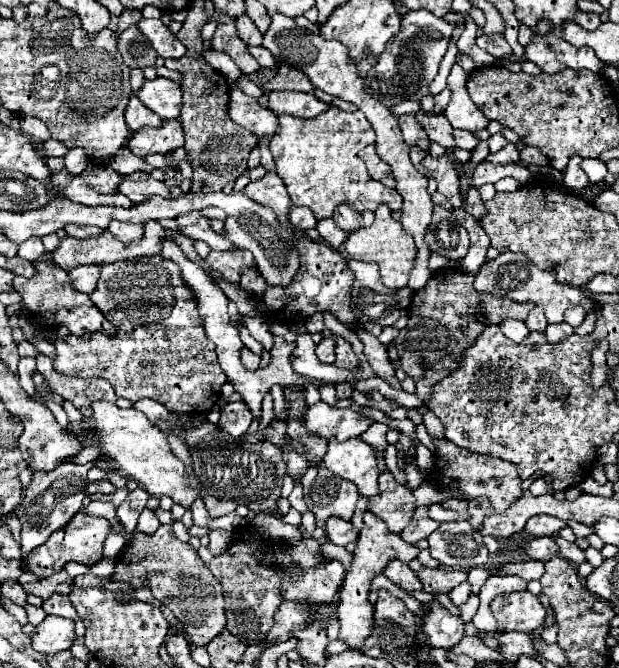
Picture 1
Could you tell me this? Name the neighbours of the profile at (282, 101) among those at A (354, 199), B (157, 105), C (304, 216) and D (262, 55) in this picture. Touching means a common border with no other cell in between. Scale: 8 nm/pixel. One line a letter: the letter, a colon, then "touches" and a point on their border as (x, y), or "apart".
A: touches (304, 118)
B: apart
C: apart
D: apart

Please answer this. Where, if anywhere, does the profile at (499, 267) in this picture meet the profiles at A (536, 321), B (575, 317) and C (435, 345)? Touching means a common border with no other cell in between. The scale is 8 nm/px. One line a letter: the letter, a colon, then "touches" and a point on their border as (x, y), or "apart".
A: touches (544, 312)
B: touches (572, 306)
C: touches (499, 296)

